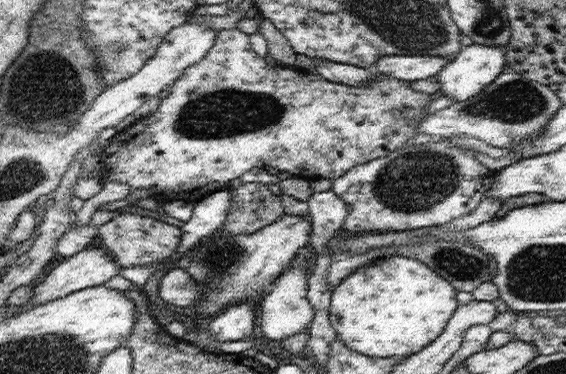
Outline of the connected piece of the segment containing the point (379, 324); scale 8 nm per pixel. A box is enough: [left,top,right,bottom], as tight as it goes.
[329,257,459,357]

